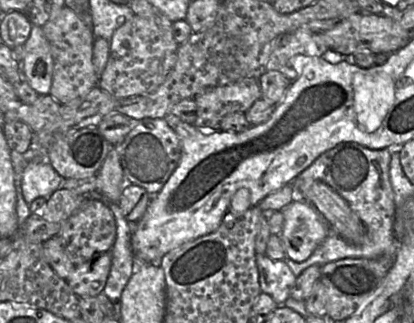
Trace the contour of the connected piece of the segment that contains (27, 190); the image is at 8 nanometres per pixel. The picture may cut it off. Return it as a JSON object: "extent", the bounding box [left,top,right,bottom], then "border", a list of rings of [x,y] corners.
{"extent":[22,156,64,205],"border":[[[45,156],[46,161],[31,161],[28,162],[24,168],[23,179],[22,179],[22,194],[28,205],[30,205],[36,198],[45,198],[49,199],[52,194],[62,187],[62,183],[64,179],[53,169],[50,163],[47,161],[47,157]]]}

